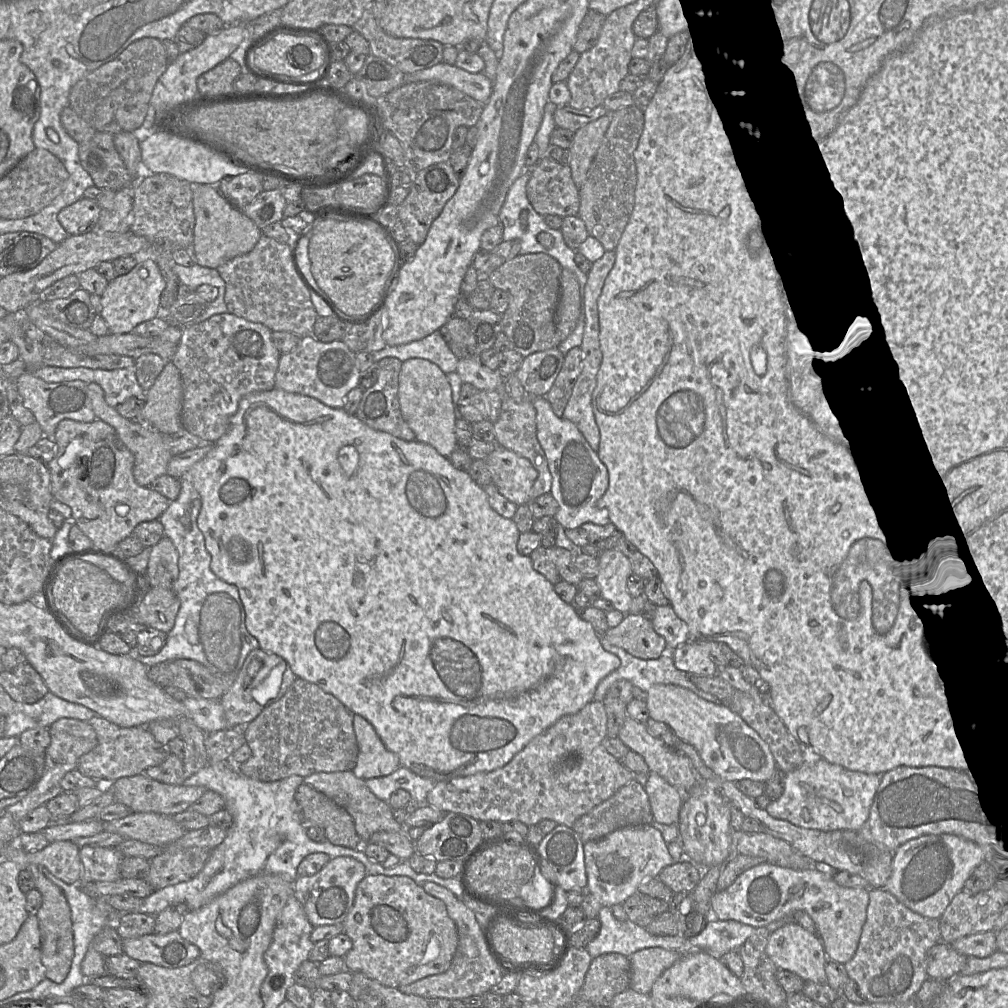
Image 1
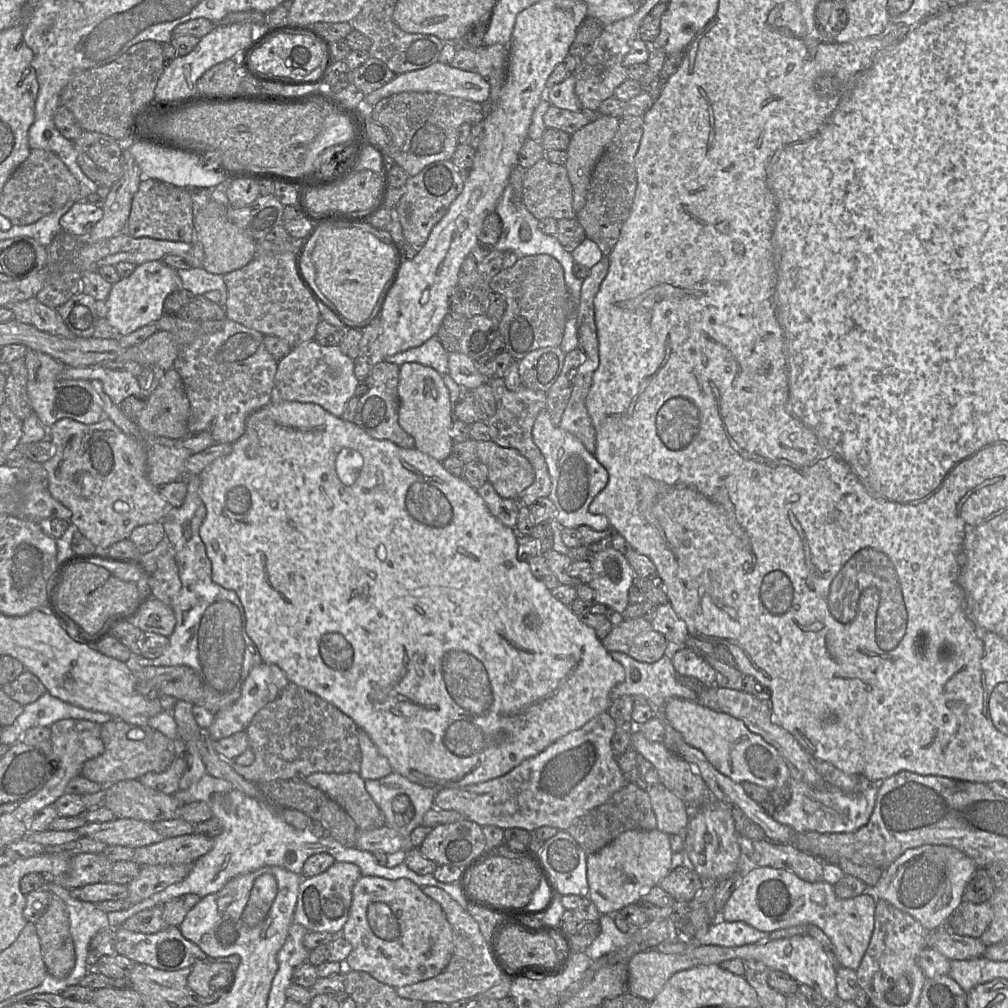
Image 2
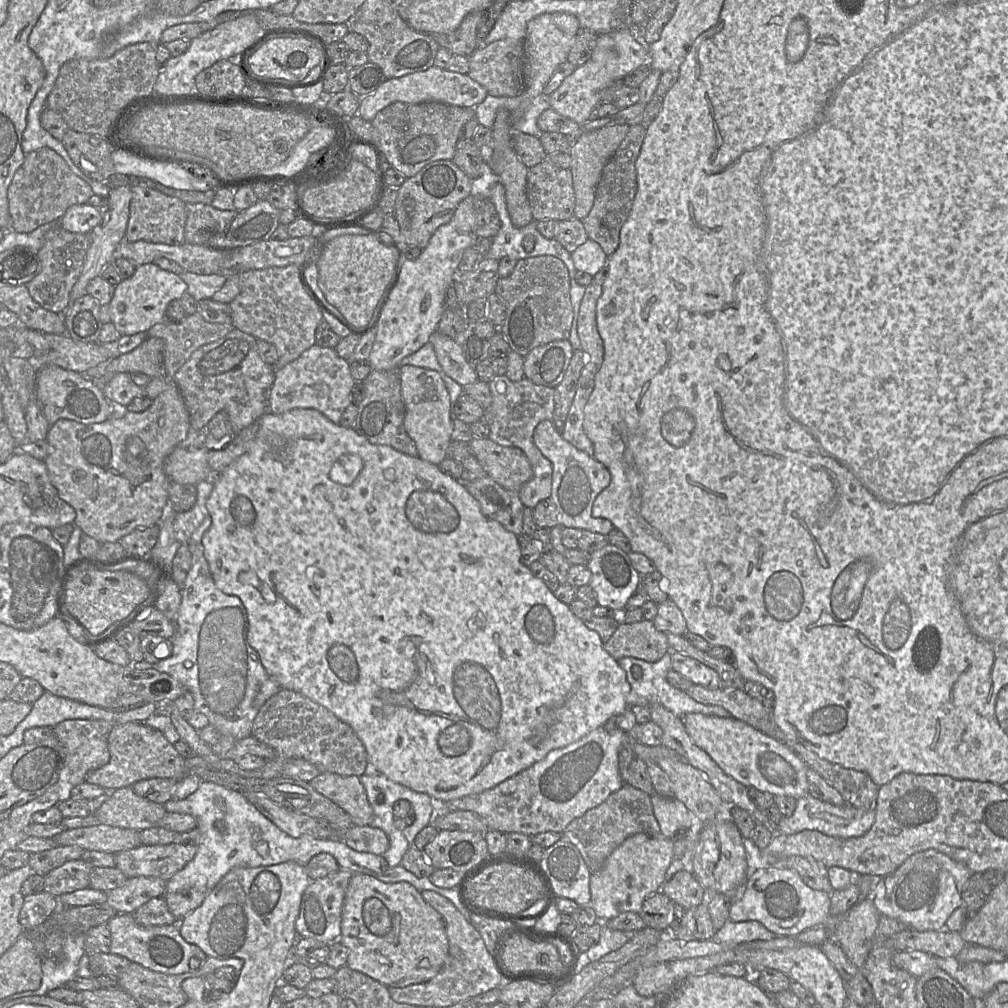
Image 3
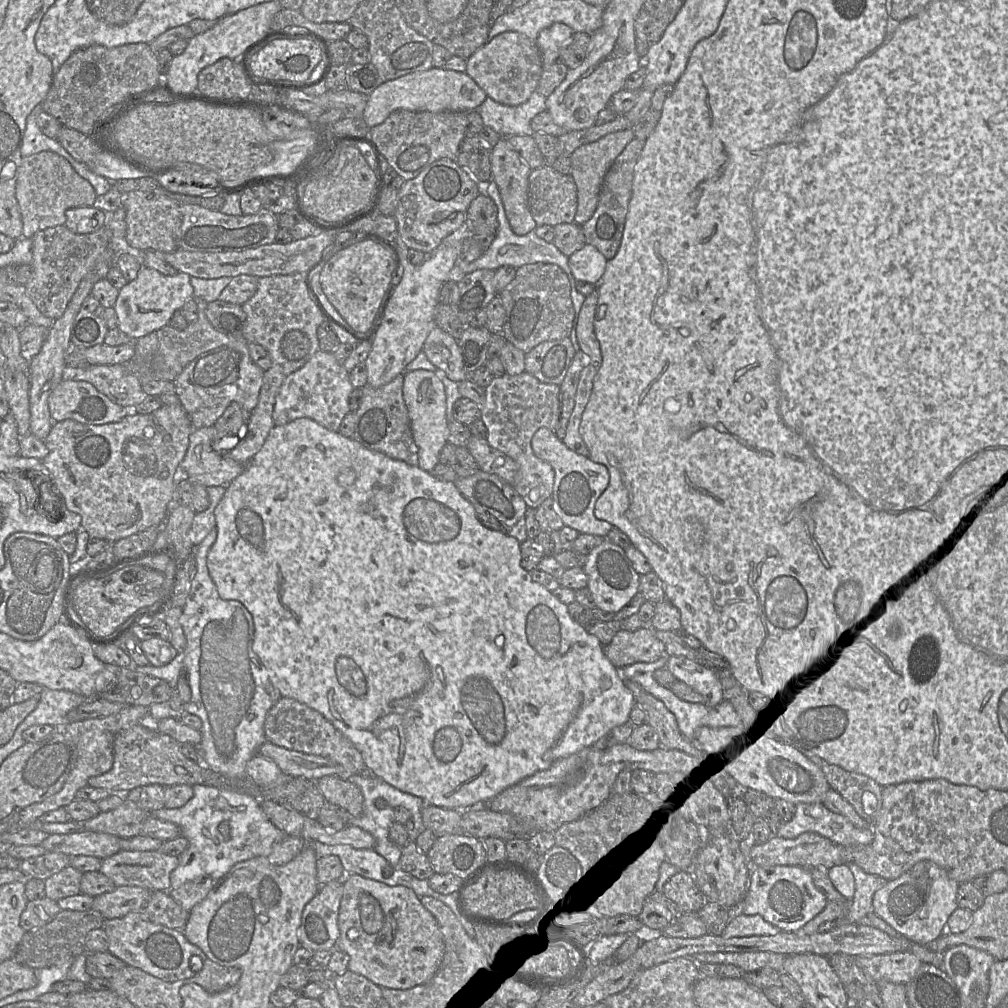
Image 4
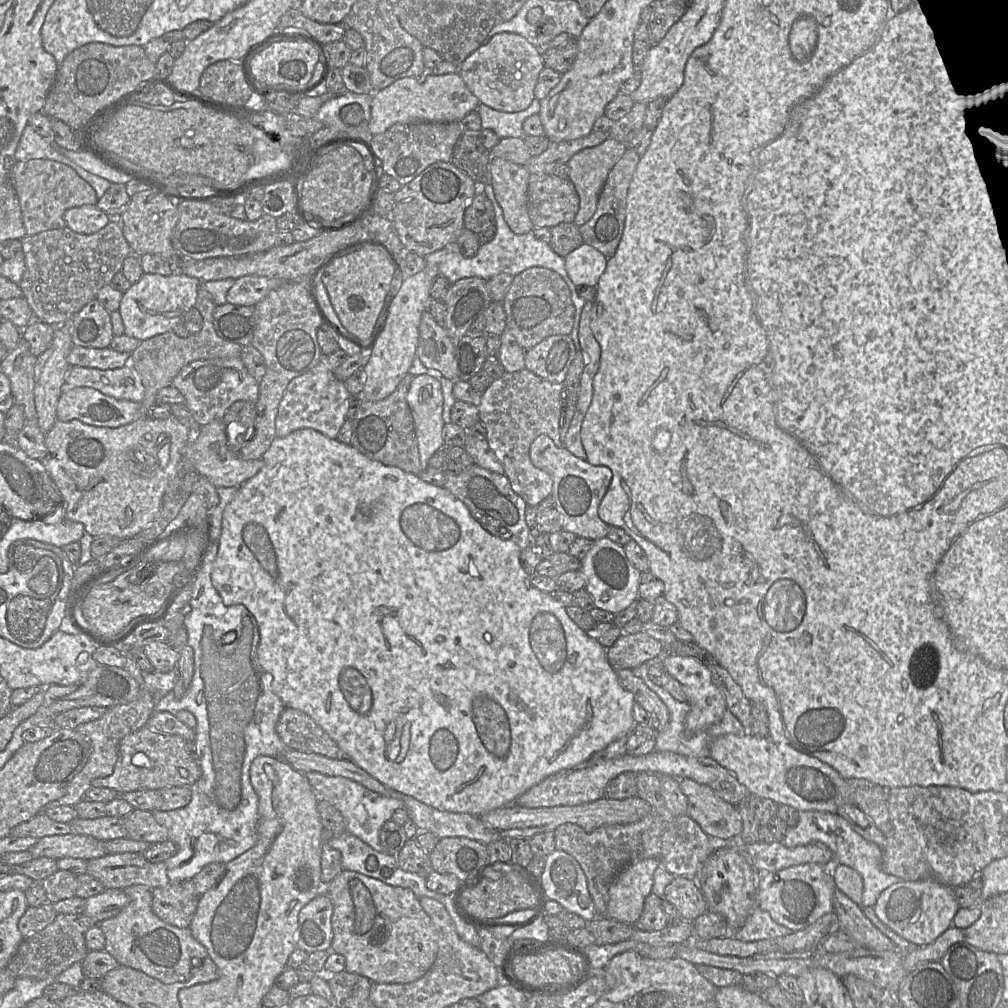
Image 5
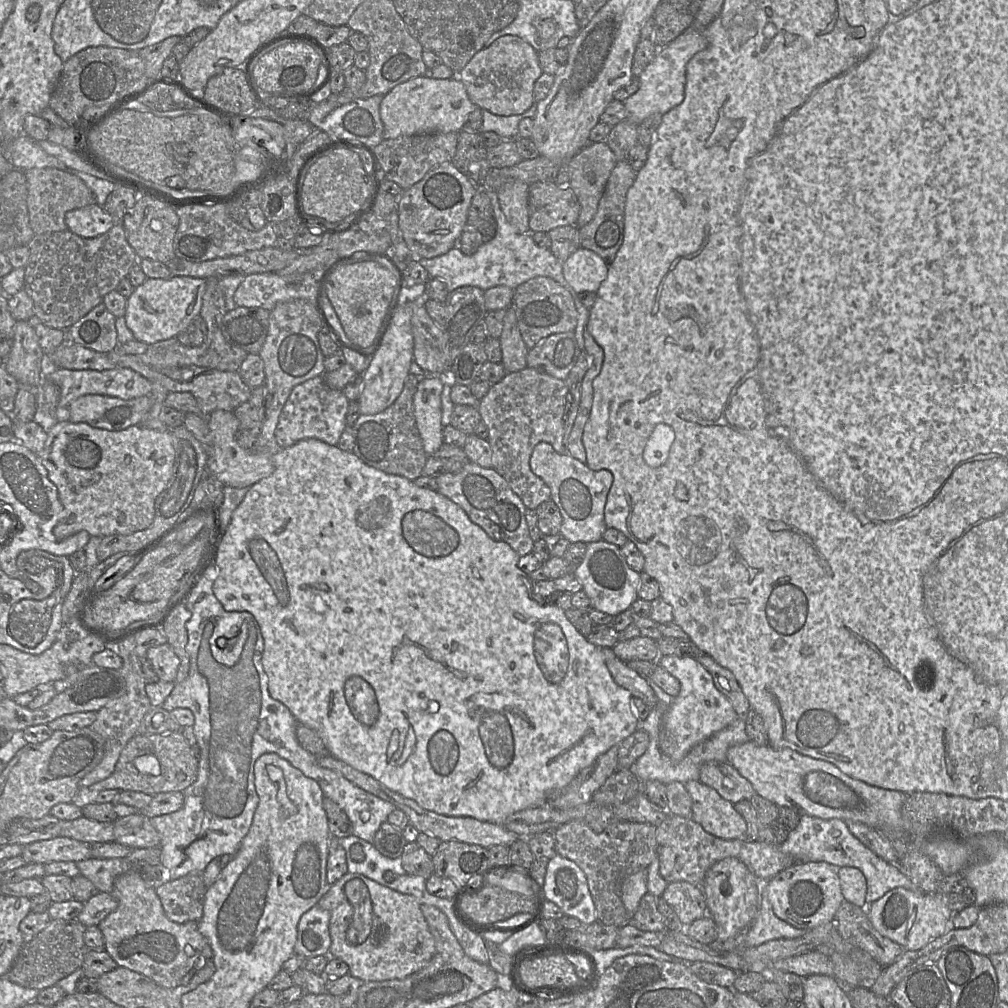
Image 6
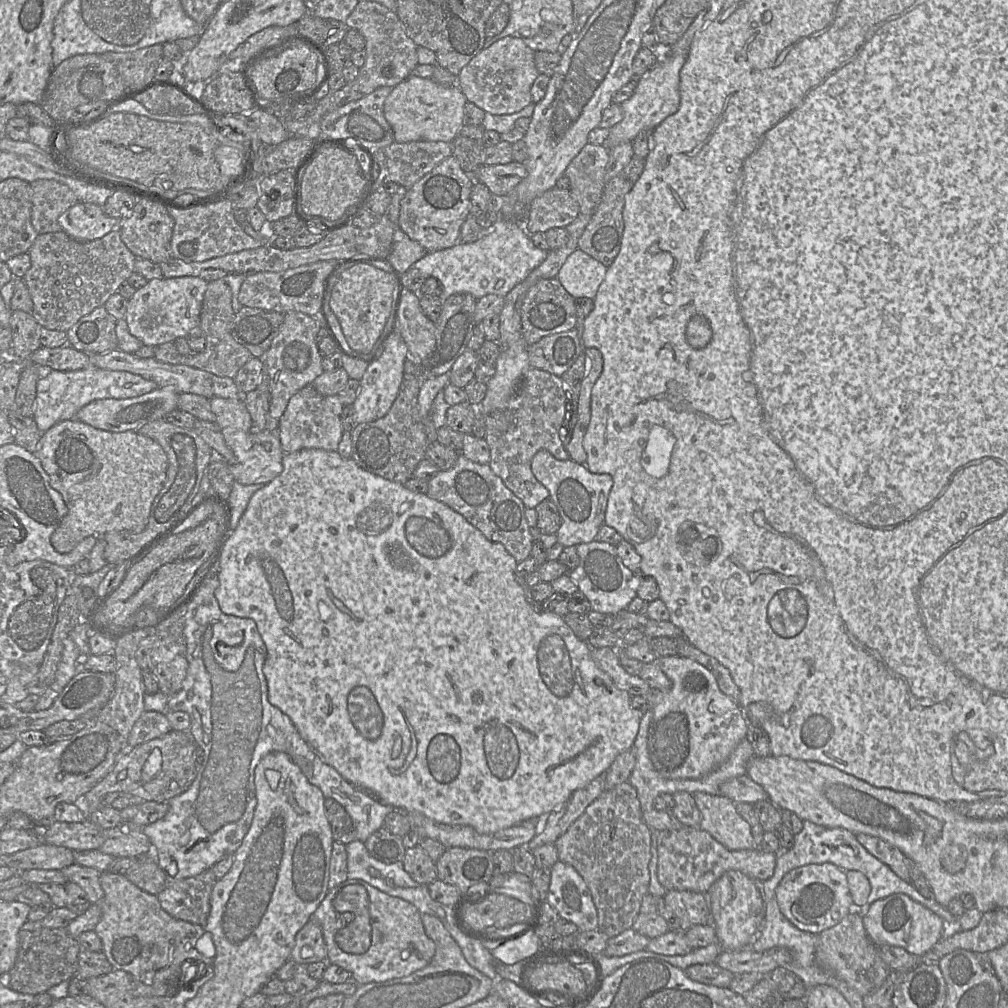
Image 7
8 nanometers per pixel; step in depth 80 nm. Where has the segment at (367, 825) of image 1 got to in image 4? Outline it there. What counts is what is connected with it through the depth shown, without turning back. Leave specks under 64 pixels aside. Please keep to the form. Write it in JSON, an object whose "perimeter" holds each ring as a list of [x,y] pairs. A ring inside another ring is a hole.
{"perimeter":[[[338,775],[324,776],[315,783],[328,802],[344,809],[352,817],[361,816],[364,797],[360,788],[355,784]]]}

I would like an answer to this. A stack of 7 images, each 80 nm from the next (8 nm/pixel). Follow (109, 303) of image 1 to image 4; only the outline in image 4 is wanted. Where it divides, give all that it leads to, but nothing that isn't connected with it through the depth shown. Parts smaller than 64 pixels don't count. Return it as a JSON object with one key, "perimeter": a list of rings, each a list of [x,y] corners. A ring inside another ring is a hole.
{"perimeter":[[[142,266],[137,277],[119,289],[113,307],[117,314],[118,329],[137,340],[168,325],[174,312],[182,309],[184,303],[194,297],[190,277],[182,272],[164,275],[153,268]]]}

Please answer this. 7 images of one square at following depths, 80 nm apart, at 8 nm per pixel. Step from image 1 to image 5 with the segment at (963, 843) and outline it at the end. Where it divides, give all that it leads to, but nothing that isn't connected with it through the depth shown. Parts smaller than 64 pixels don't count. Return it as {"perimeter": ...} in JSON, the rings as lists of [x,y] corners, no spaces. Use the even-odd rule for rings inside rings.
{"perimeter":[[[934,879],[901,881],[881,892],[874,912],[886,926],[917,947],[933,943],[951,927],[953,917],[959,908],[954,889]]]}

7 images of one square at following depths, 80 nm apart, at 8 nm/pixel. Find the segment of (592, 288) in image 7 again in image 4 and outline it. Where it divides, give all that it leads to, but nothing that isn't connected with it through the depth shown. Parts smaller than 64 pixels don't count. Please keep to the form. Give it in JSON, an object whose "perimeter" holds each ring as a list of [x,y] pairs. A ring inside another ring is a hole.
{"perimeter":[[[586,243],[569,257],[569,266],[575,280],[597,285],[605,272],[607,261],[594,246]]]}

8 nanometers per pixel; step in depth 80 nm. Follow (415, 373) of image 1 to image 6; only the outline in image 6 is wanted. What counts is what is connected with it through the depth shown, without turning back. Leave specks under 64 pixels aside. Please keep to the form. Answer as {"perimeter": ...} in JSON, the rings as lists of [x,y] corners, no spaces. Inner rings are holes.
{"perimeter":[[[423,377],[419,380],[413,399],[416,426],[428,456],[433,455],[444,443],[442,390],[443,383],[439,377]]]}

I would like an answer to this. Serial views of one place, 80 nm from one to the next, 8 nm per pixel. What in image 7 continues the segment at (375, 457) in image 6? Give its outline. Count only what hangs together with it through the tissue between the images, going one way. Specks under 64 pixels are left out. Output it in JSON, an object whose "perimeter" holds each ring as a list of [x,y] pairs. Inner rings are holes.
{"perimeter":[[[404,374],[400,391],[388,413],[373,422],[354,426],[351,458],[364,470],[387,480],[405,484],[425,458],[428,439],[420,417],[418,395],[421,382],[412,374]]]}

